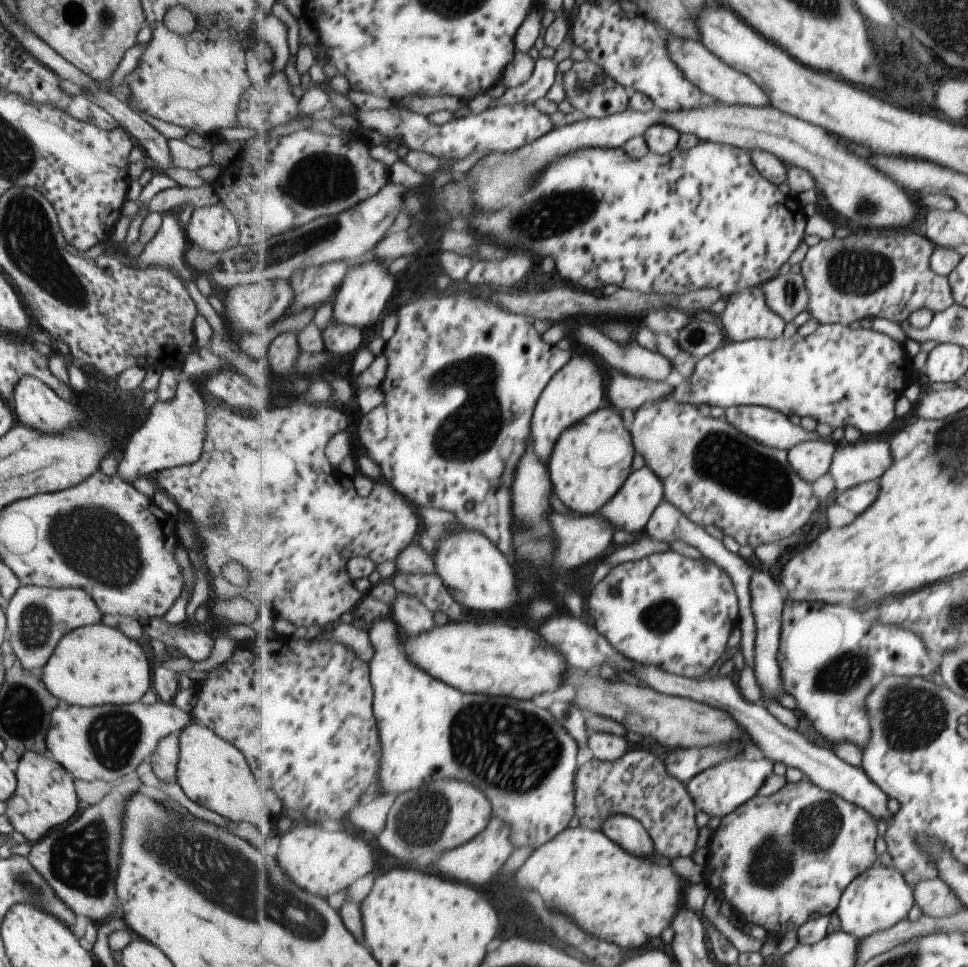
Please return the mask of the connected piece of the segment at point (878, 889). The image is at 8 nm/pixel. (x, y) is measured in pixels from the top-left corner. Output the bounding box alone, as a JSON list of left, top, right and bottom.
[836,863,916,940]

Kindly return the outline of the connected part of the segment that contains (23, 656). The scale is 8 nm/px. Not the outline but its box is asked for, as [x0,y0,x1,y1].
[4,585,101,670]

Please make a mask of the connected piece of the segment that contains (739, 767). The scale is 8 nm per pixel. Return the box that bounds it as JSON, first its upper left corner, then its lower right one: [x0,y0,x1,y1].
[689,758,773,818]

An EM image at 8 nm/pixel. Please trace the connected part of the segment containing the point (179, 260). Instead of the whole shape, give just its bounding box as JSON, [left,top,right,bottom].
[139,212,192,281]

